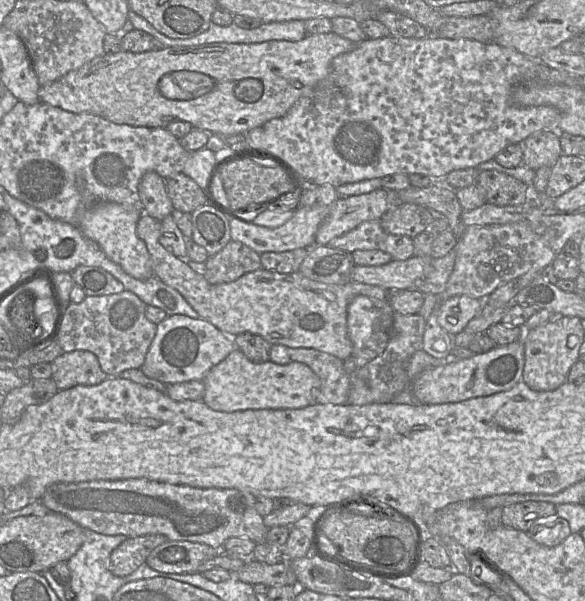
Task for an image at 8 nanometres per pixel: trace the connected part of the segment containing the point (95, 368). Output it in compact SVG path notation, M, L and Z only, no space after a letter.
M86 350L63 352L52 361L51 366L51 378L58 390L66 390L76 385L97 385L108 377L97 356Z

